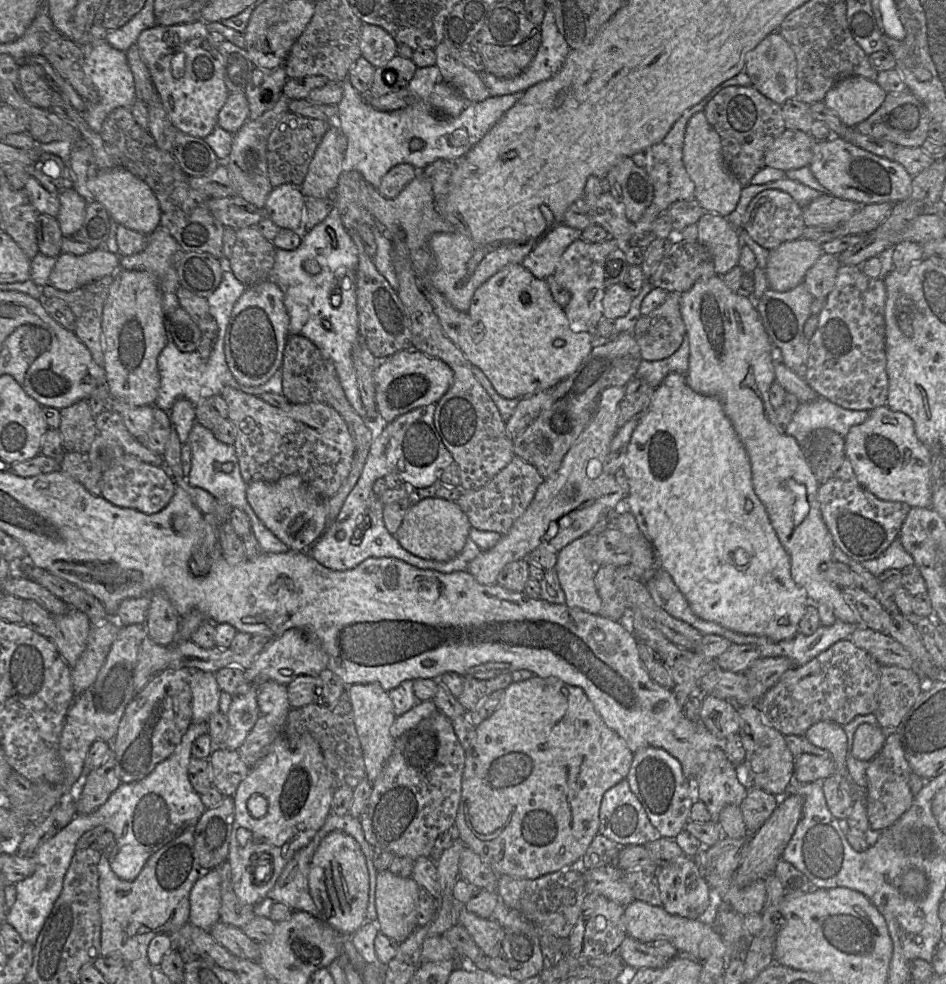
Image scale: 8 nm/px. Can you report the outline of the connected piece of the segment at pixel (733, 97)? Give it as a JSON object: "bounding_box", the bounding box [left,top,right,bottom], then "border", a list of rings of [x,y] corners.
{"bounding_box":[705,85,785,187],"border":[[[731,85],[720,90],[705,106],[709,124],[718,133],[724,160],[742,187],[765,166],[764,154],[772,142],[785,131],[782,107],[752,86]]]}

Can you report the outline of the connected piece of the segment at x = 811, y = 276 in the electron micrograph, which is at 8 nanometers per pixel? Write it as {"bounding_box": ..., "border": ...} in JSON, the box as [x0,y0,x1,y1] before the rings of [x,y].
{"bounding_box":[803,253,841,299],"border":[[[823,253],[806,272],[803,282],[814,299],[826,299],[835,286],[841,266],[838,255]]]}

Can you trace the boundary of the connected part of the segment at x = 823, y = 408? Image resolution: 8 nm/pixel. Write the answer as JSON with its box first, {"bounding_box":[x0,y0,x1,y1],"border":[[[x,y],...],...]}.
{"bounding_box":[785,396,869,451],"border":[[[818,396],[813,401],[799,404],[785,433],[794,437],[806,451],[807,440],[815,430],[827,428],[846,437],[853,426],[866,421],[869,413],[867,410],[847,409]]]}

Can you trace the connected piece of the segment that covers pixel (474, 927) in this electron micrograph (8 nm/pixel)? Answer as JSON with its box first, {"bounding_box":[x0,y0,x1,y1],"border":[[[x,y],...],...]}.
{"bounding_box":[458,906,505,959],"border":[[[460,906],[458,923],[466,928],[488,959],[500,954],[505,931],[494,919],[479,917]]]}

